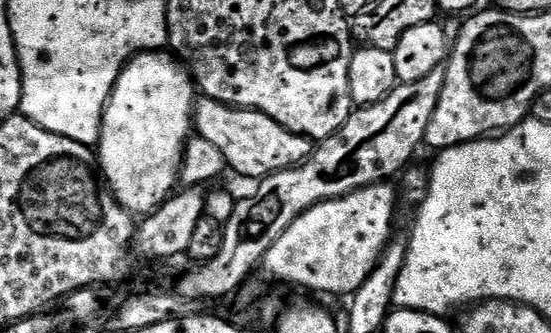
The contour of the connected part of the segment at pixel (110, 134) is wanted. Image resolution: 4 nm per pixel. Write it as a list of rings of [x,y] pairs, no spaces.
[[[170,53],[136,54],[119,73],[103,113],[97,166],[106,185],[107,182],[111,185],[110,193],[132,215],[150,215],[176,189],[181,178],[183,152],[193,134],[196,101],[197,87],[187,67]]]

